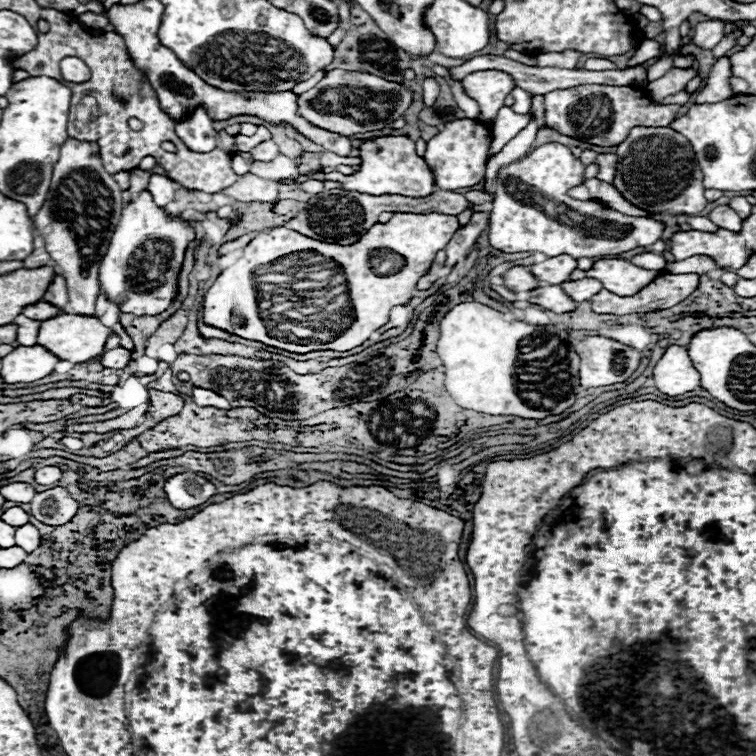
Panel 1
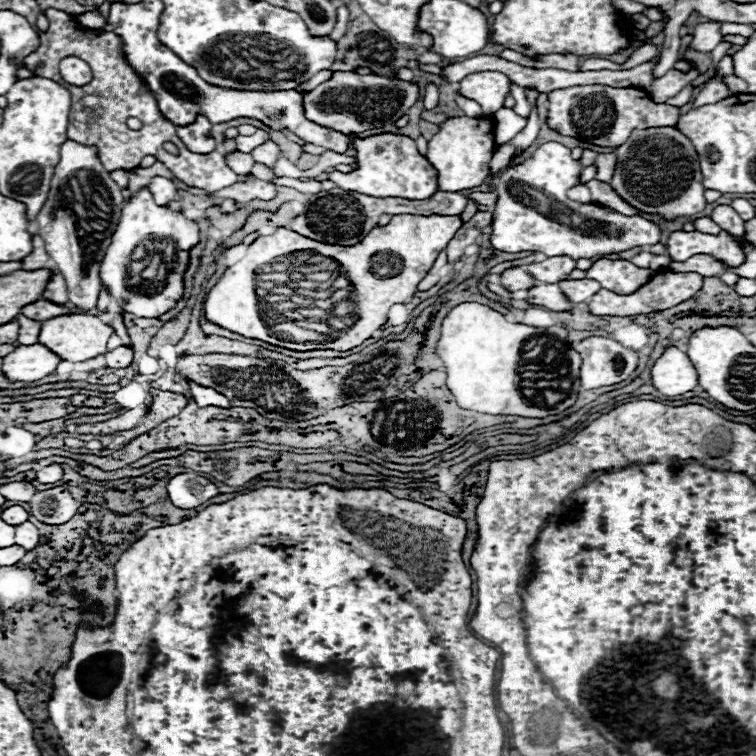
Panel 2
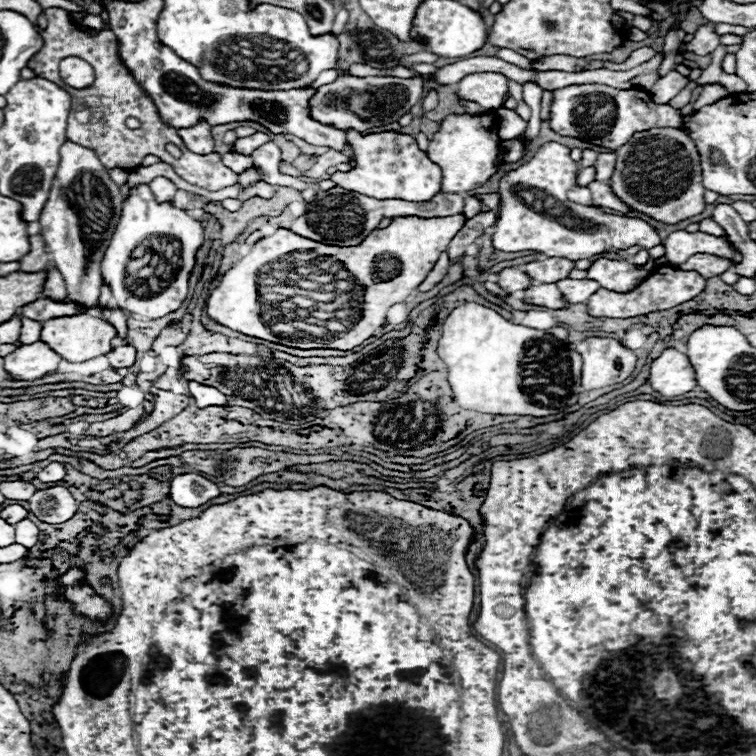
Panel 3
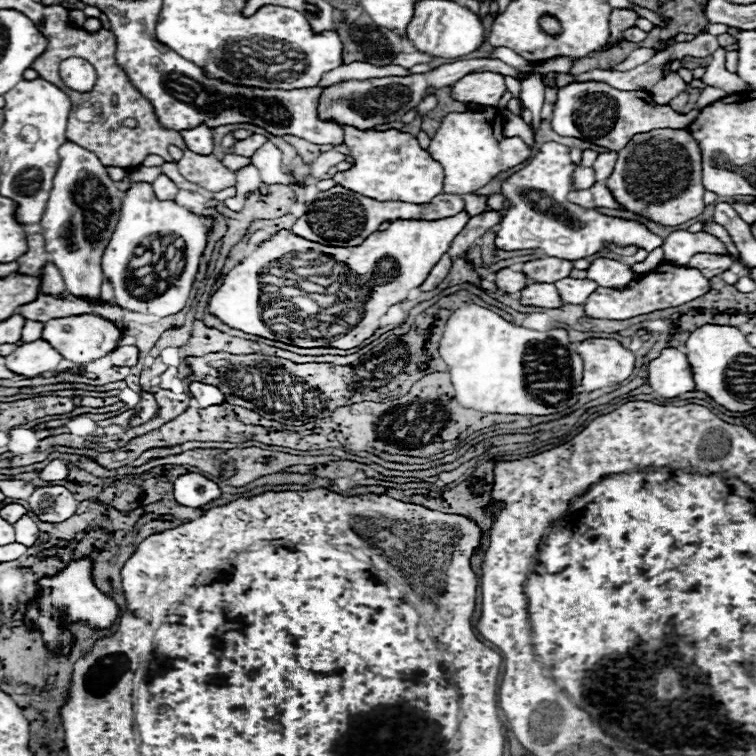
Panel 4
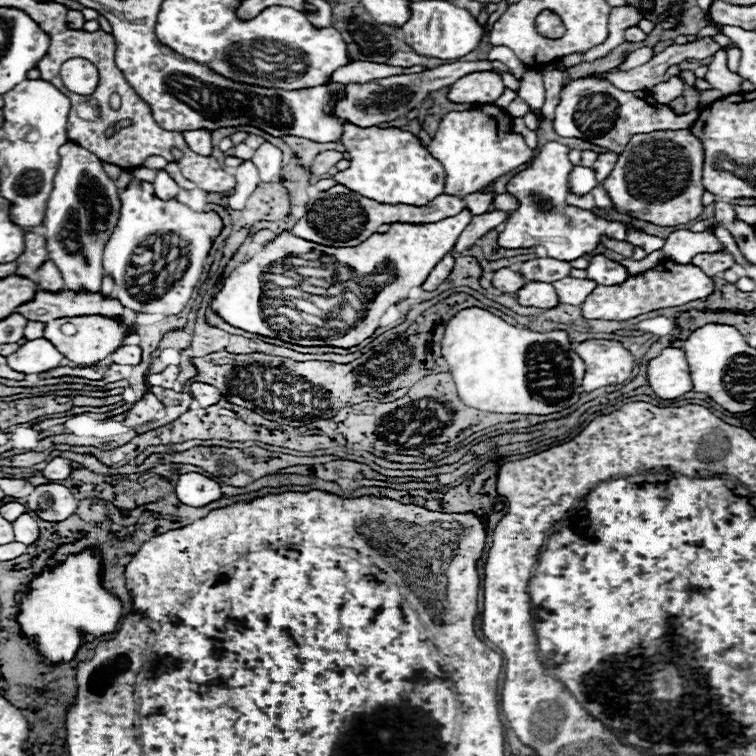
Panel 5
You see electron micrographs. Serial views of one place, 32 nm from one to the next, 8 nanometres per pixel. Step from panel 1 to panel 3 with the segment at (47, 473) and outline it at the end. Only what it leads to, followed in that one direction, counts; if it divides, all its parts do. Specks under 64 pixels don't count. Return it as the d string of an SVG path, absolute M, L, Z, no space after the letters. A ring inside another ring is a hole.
M52 462L38 472L38 480L40 482L58 482L58 480L64 478L64 474L66 474L64 466L60 462Z

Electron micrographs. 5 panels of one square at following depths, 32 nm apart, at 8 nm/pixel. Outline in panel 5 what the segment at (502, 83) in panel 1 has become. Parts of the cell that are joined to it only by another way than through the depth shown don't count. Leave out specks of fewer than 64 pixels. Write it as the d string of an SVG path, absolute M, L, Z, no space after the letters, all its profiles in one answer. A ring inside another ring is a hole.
M472 72L456 80L450 86L448 98L458 104L496 104L504 92L500 74L496 72Z

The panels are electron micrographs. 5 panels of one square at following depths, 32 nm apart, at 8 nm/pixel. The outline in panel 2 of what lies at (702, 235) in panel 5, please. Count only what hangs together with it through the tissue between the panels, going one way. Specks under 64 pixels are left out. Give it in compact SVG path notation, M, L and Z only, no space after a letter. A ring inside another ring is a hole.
M722 230L720 234L704 234L704 232L672 232L668 242L668 256L672 262L684 262L694 254L708 254L716 260L724 262L728 268L738 268L744 264L746 254L742 250L742 242L734 240L732 234Z

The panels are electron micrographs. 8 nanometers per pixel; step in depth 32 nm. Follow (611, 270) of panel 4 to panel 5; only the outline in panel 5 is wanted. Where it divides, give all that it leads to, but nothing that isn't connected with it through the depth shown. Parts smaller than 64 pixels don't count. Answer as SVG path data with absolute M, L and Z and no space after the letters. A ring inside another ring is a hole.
M600 254L590 260L590 266L586 268L586 272L588 272L588 280L594 280L600 286L622 284L630 276L622 264L608 260L606 256L600 256Z

